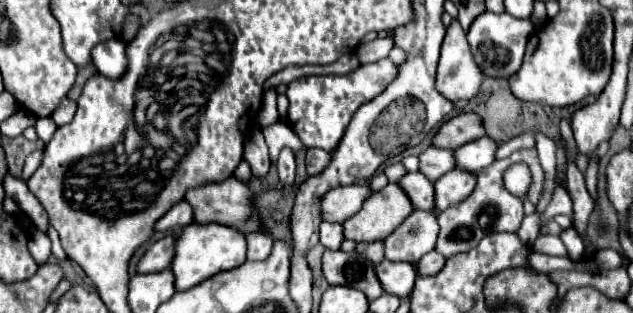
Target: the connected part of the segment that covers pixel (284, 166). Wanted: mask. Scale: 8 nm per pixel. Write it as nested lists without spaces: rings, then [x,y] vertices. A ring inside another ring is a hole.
[[[284,148],[284,150],[280,152],[280,158],[278,158],[276,166],[278,166],[278,176],[280,176],[280,184],[282,184],[282,186],[292,186],[292,184],[294,184],[294,168],[296,168],[292,150]]]

